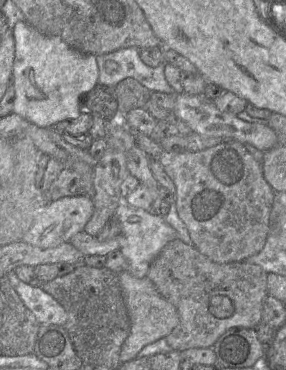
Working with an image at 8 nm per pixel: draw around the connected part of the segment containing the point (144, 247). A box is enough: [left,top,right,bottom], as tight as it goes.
[114,184,178,278]

